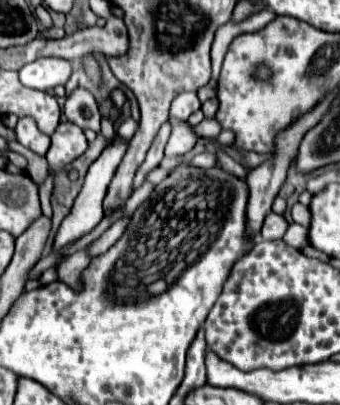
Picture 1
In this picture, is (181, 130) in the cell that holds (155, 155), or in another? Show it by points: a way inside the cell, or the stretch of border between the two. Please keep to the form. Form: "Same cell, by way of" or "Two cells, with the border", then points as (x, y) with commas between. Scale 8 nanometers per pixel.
Two cells, with the border (166, 158), (166, 145), (168, 144), (170, 135), (172, 134), (172, 125), (170, 125), (169, 122)

